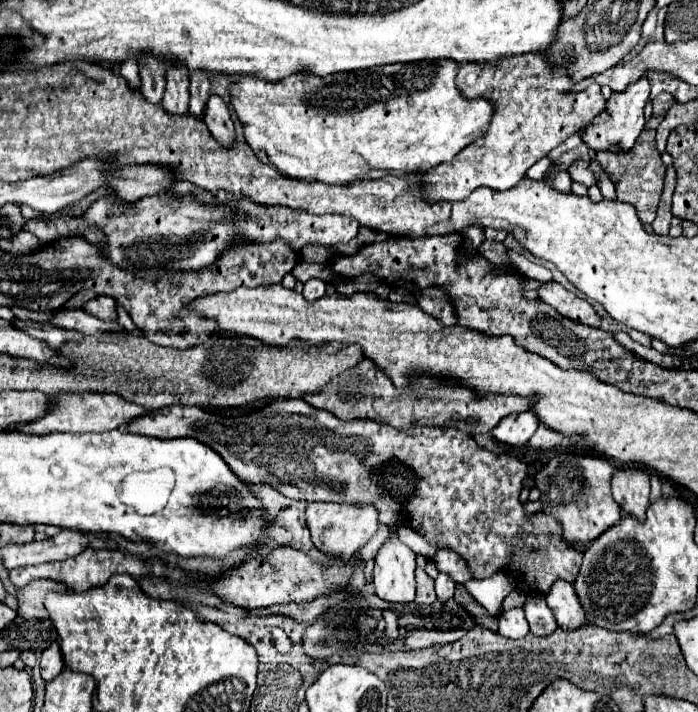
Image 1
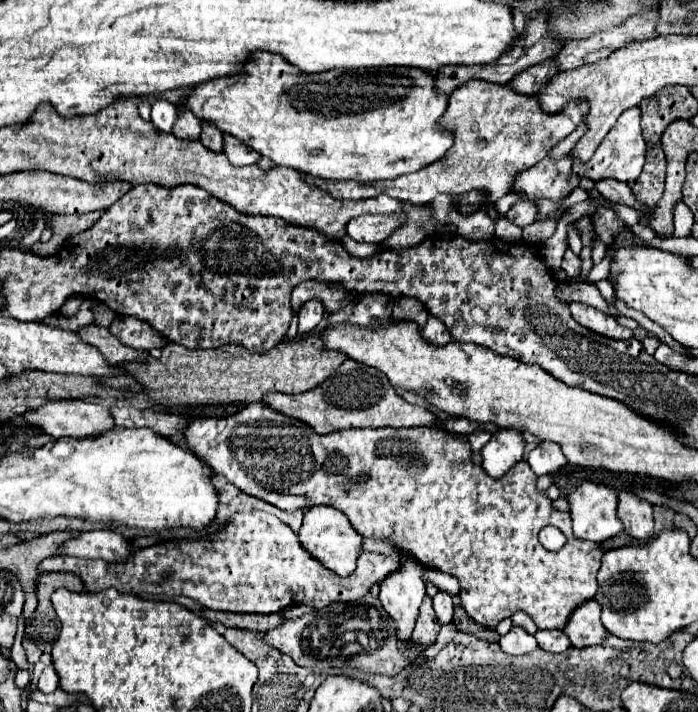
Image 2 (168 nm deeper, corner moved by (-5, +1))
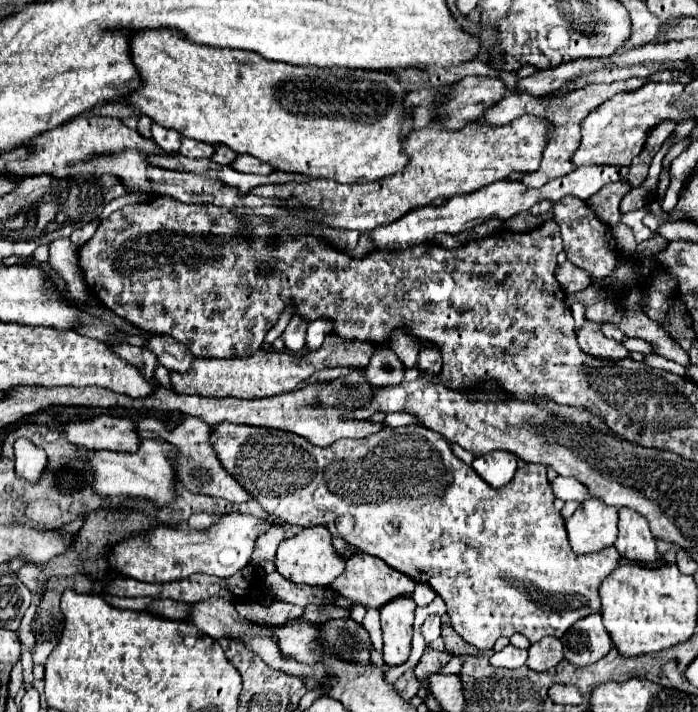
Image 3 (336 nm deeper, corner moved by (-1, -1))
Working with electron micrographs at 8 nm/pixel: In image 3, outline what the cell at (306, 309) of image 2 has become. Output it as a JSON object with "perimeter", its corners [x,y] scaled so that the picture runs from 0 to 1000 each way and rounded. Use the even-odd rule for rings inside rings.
{"perimeter":[[[421,445],[413,459],[407,462],[404,468],[404,479],[407,479],[407,487],[415,493],[415,496],[427,496],[436,490],[436,482],[438,482],[438,459],[441,454]]]}

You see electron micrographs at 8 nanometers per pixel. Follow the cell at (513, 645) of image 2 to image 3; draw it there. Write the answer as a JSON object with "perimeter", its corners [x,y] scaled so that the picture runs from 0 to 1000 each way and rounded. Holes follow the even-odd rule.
{"perimeter":[[[734,906],[722,909],[716,917],[702,920],[702,934],[705,937],[716,937],[716,940],[742,940],[754,931],[754,914],[751,912],[739,912]]]}

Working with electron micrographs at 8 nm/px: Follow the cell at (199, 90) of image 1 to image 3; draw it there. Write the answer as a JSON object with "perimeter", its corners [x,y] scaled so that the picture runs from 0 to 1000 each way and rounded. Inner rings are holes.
{"perimeter":[[[309,206],[309,215],[307,215],[304,226],[315,229],[315,232],[332,232],[338,221],[341,221],[341,218],[338,218],[335,212],[330,212],[327,206]]]}

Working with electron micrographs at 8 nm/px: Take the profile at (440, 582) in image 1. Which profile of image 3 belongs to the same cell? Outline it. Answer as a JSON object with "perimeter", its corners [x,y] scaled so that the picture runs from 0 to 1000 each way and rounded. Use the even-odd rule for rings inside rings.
{"perimeter":[[[613,867],[607,872],[607,878],[602,881],[602,889],[607,895],[607,900],[616,906],[622,897],[630,895],[630,867]]]}

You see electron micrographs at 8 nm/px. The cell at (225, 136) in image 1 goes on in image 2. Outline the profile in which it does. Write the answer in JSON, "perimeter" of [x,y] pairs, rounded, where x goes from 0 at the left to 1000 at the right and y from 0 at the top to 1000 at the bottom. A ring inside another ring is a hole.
{"perimeter":[[[321,190],[321,215],[332,232],[361,232],[372,223],[372,218],[364,209],[358,209],[332,190]]]}

